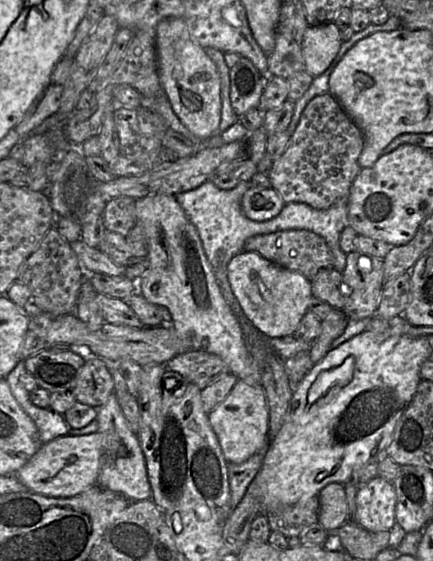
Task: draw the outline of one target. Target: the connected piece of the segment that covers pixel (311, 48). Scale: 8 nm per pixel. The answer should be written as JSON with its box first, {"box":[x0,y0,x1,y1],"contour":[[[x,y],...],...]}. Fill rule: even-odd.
{"box":[302,21,342,77],"contour":[[[333,21],[309,25],[302,42],[305,71],[313,77],[321,75],[338,54],[342,42],[341,30]]]}

